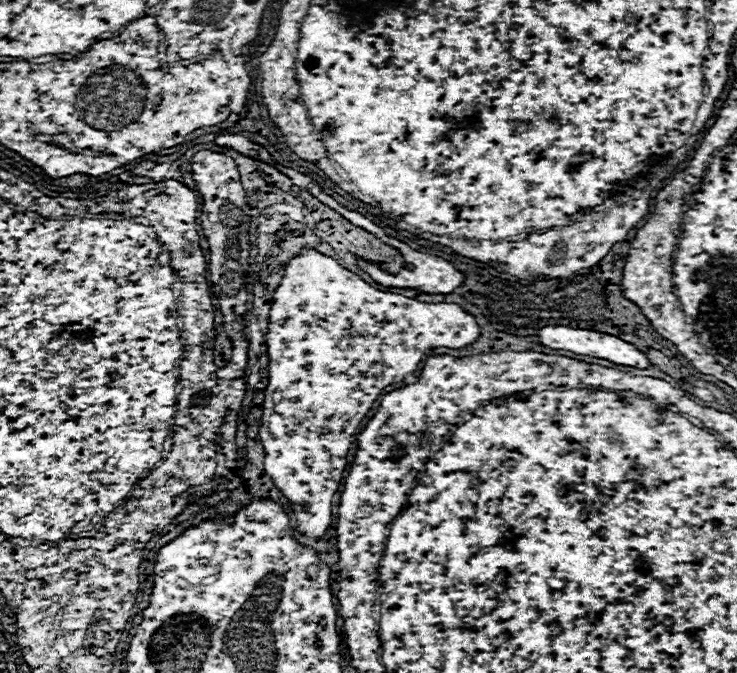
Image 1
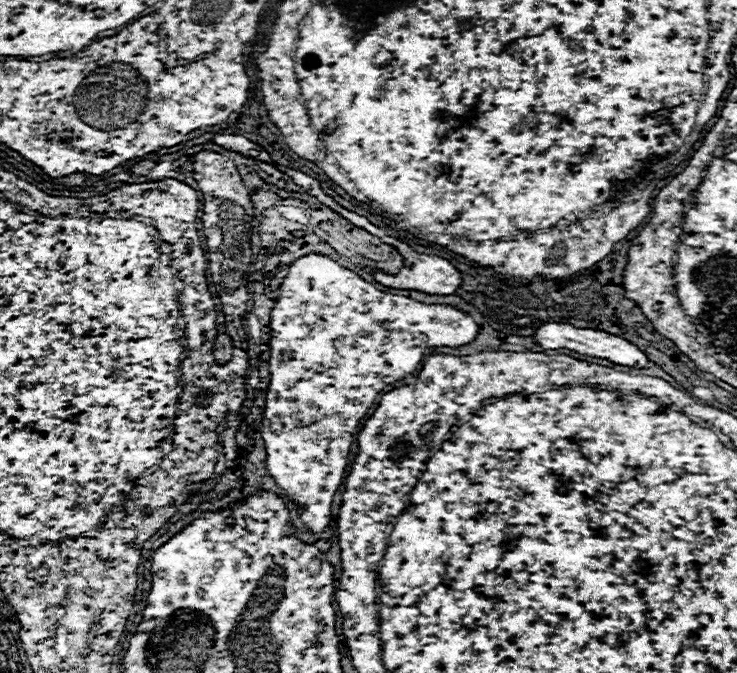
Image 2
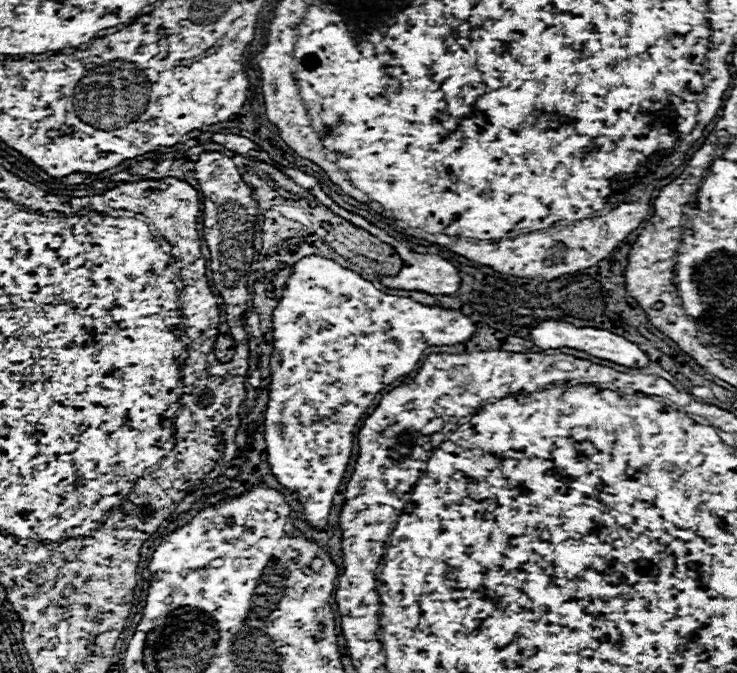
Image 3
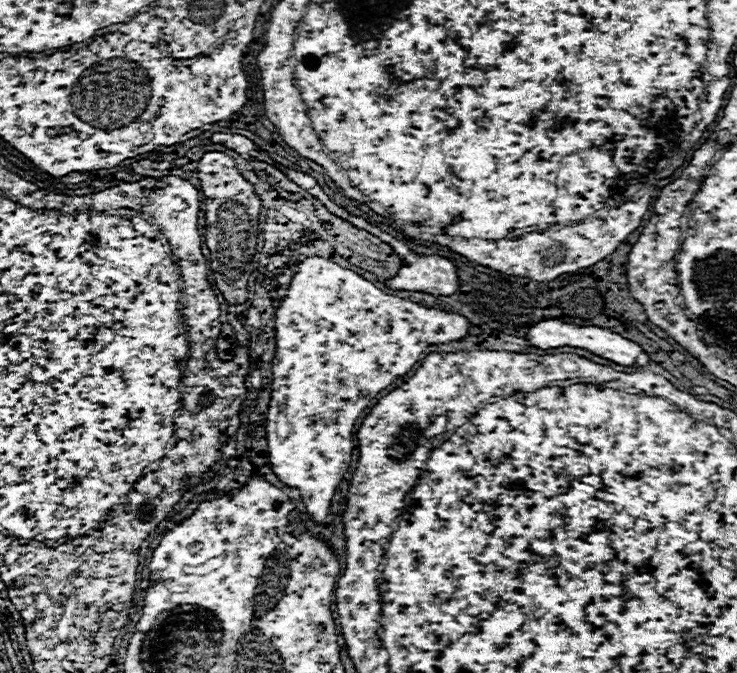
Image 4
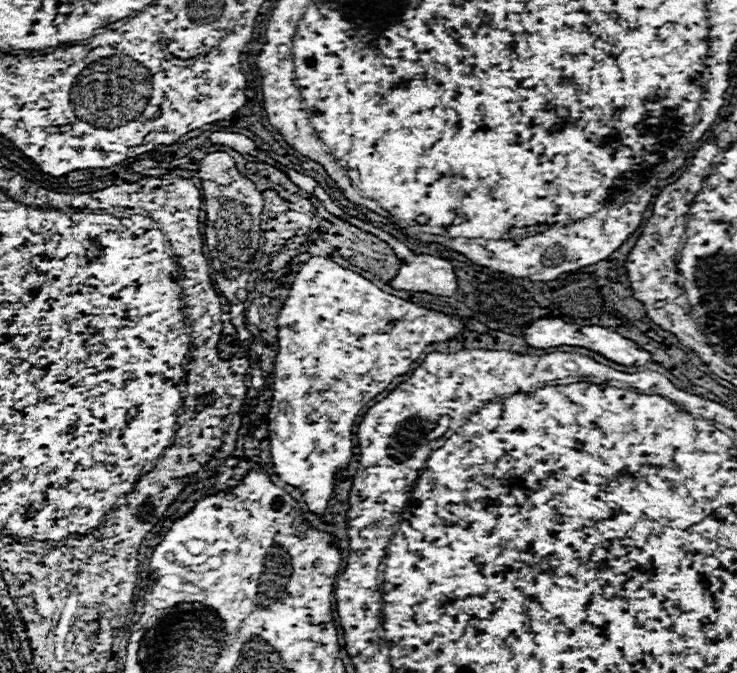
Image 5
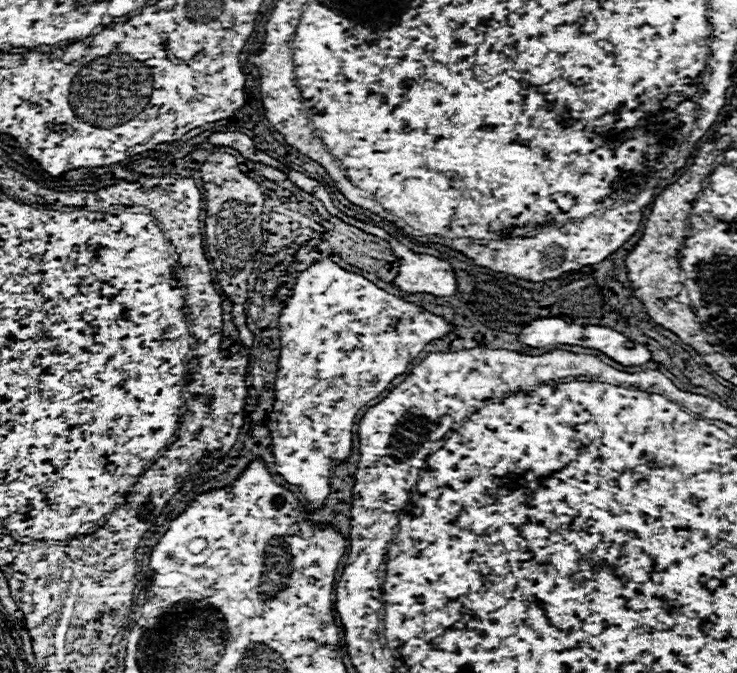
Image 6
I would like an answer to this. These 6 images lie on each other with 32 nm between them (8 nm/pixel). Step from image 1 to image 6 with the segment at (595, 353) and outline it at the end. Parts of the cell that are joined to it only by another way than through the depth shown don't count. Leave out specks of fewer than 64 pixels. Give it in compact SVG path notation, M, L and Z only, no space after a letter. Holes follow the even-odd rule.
M536 318L520 330L518 340L524 342L526 346L532 346L532 348L540 348L540 346L546 346L546 344L570 344L570 346L594 348L594 350L600 350L602 354L606 354L608 358L612 358L612 360L616 360L618 364L624 364L624 366L640 366L640 364L646 364L648 360L652 360L650 350L646 350L642 344L636 344L632 348L624 348L626 336L622 336L616 330L610 330L610 328L604 328L604 326L568 324L562 318Z

